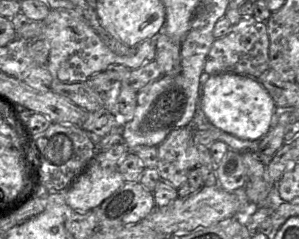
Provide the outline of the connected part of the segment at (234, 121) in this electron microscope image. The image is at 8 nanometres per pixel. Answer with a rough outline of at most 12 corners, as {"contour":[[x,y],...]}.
{"contour":[[205,76],[200,107],[219,130],[252,141],[279,112],[257,79]]}

